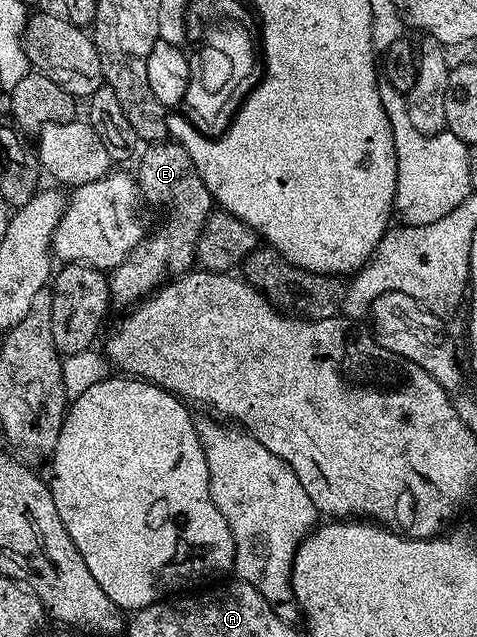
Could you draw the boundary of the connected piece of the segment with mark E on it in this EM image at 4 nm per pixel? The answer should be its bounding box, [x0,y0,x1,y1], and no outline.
[107,142,214,306]

